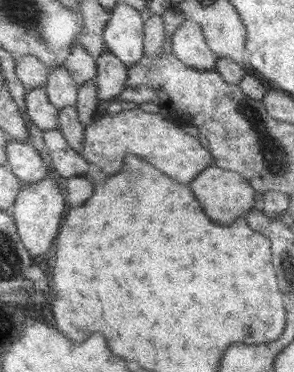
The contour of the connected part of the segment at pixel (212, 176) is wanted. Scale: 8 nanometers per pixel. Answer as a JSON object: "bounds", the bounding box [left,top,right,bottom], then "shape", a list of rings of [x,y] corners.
{"bounds":[191,164,257,226],"shape":[[[214,164],[202,170],[191,181],[191,190],[193,190],[195,198],[201,202],[201,206],[205,208],[205,214],[221,226],[231,224],[236,218],[244,217],[257,204],[256,191],[253,190],[246,178],[239,173],[222,169]]]}

